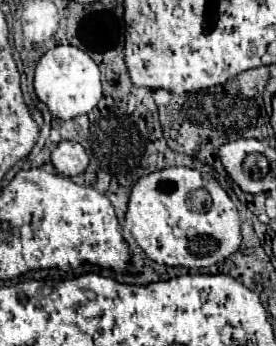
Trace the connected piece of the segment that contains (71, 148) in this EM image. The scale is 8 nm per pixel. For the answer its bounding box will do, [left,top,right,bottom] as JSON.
[51,141,89,177]

